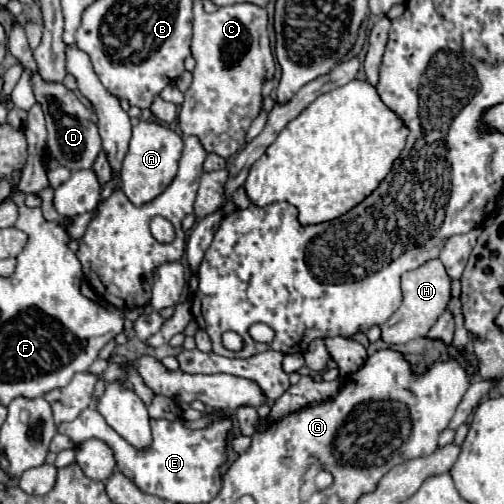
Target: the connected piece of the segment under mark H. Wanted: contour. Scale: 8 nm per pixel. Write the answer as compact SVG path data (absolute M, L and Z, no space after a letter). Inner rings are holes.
M431 259L421 267L401 275L401 289L403 303L381 329L381 339L387 345L401 345L415 337L425 337L435 321L441 317L441 313L447 309L447 303L451 299L451 279L439 259Z

